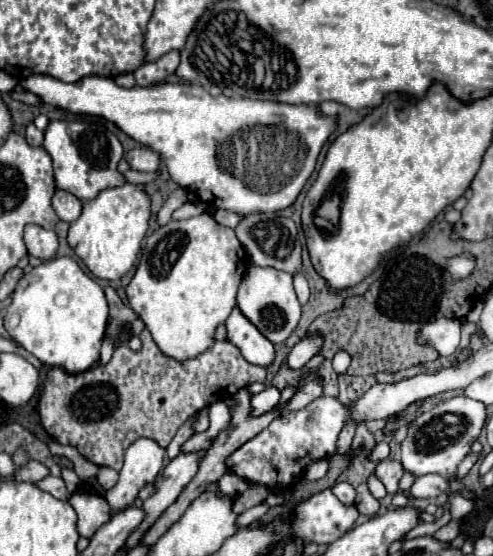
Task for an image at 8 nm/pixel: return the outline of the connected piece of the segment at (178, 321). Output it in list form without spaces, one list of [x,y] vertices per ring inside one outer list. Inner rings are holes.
[[[211,214],[171,220],[147,238],[135,276],[127,286],[129,306],[143,320],[159,350],[185,362],[213,346],[217,326],[237,304],[237,288],[247,268],[249,256],[235,232],[221,226]]]

